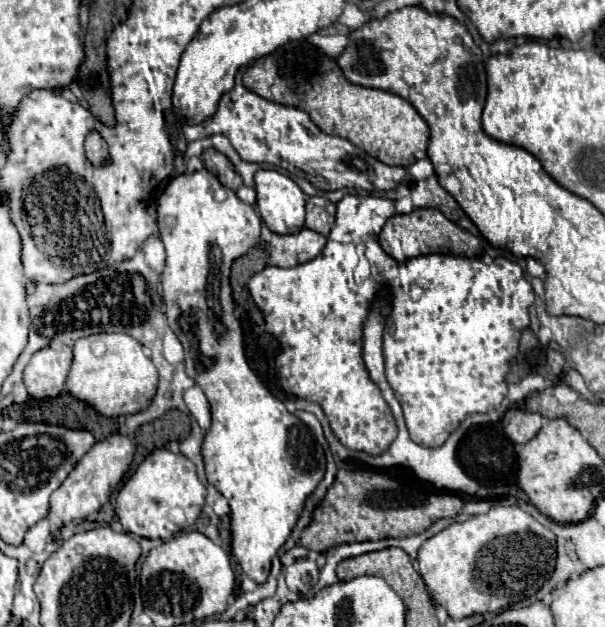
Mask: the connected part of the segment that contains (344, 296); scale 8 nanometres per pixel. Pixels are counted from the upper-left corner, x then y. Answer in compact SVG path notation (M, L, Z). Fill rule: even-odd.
M358 194L344 196L338 202L336 222L328 234L328 242L320 256L292 268L266 266L262 272L254 274L248 282L250 296L264 314L266 330L274 334L274 338L280 342L282 348L282 352L278 352L276 356L276 370L282 388L290 395L318 402L326 418L330 420L334 436L346 448L356 452L370 452L372 456L386 452L386 448L392 444L396 436L396 426L394 418L390 416L388 404L382 400L382 394L378 392L378 384L370 380L370 374L366 372L362 360L362 328L370 304L376 296L376 286L356 286L354 269L357 262L355 257L350 257L349 249L350 243L366 244L376 240L386 220L396 214L394 204L396 204L394 200L378 196L358 196Z

